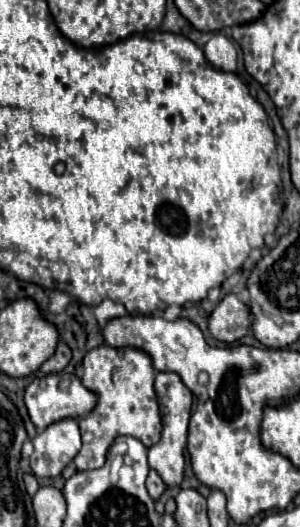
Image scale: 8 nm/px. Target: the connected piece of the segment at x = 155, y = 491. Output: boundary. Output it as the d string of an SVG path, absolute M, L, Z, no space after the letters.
M150 470L150 476L146 480L146 488L148 488L148 494L152 496L152 500L158 500L166 492L168 486L164 484L164 480L158 476L156 470Z

